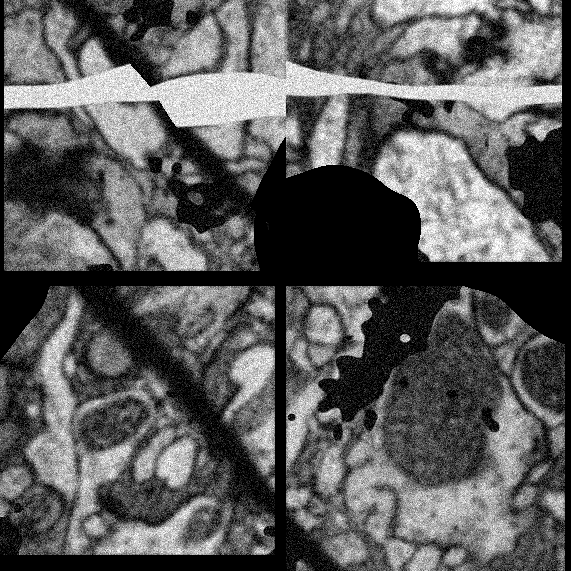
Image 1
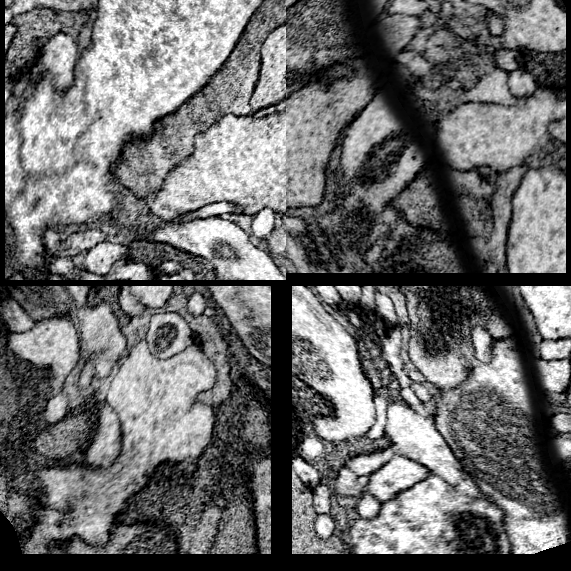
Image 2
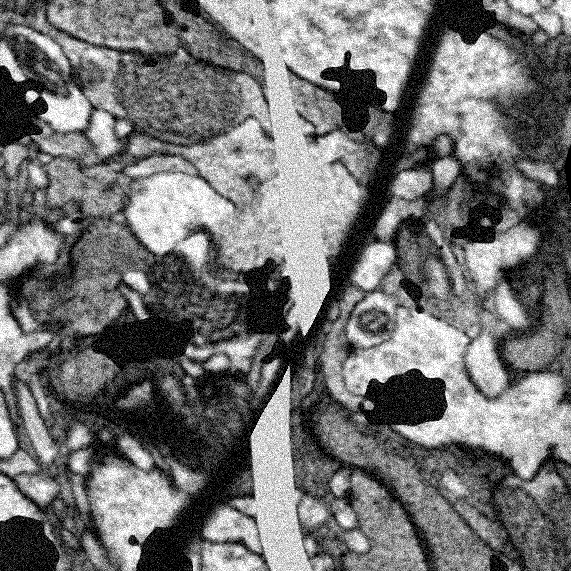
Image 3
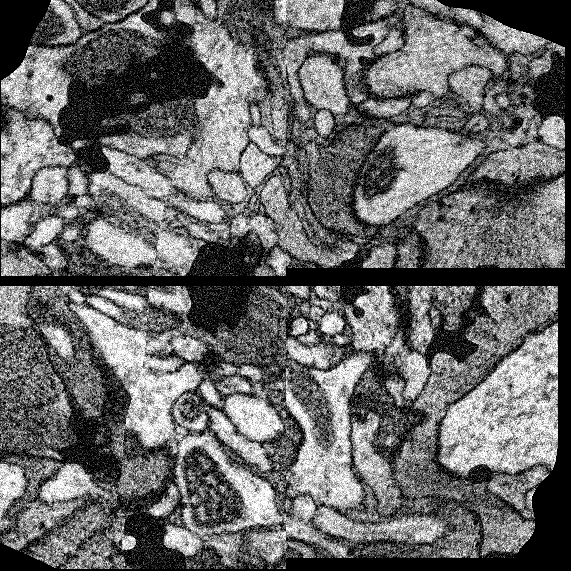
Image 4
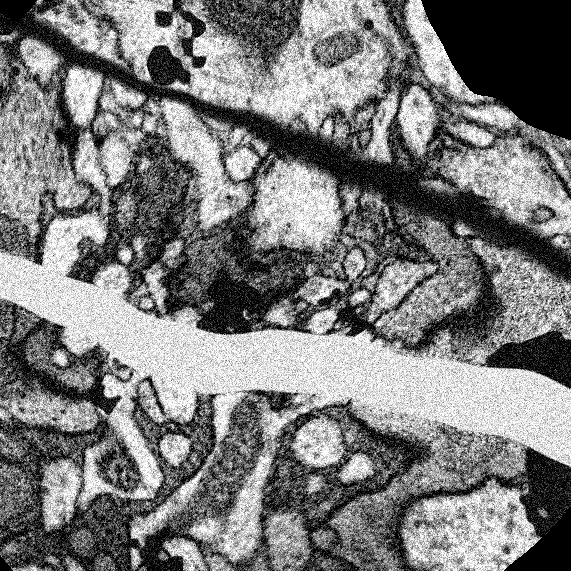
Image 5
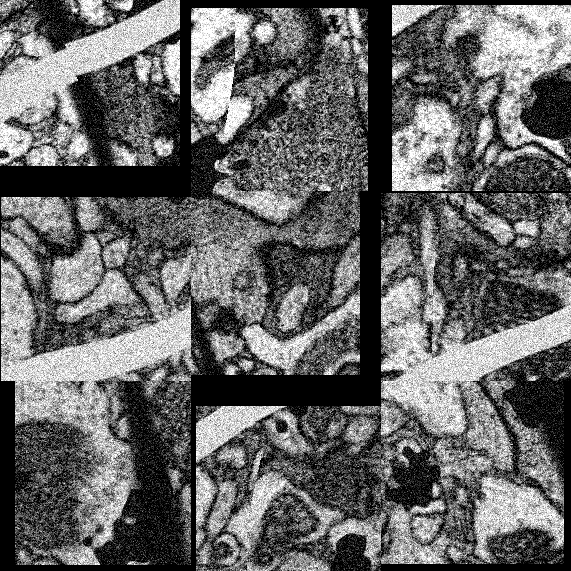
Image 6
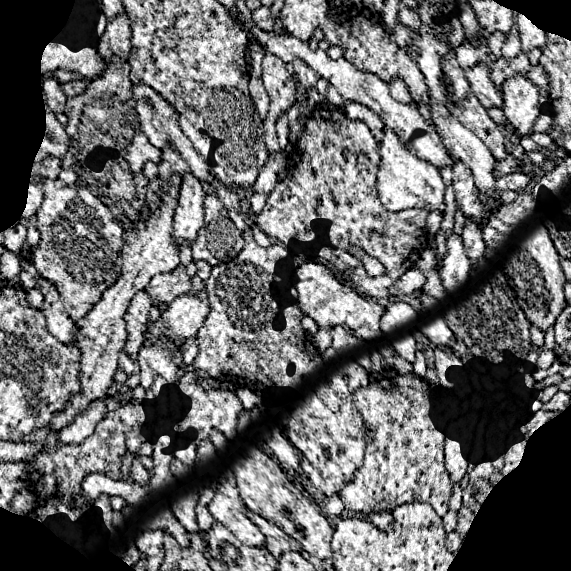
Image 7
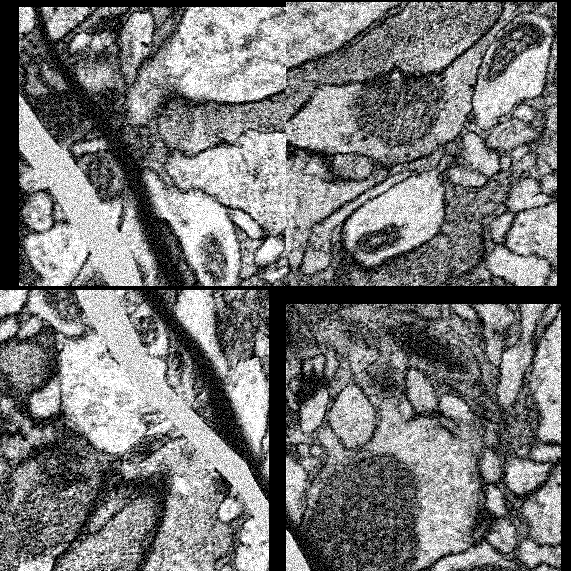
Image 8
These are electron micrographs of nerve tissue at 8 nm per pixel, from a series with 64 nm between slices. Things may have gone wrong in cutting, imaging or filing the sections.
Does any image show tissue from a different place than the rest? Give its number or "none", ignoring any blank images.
7

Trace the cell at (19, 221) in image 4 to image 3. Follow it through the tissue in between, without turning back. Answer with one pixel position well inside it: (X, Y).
(356, 541)

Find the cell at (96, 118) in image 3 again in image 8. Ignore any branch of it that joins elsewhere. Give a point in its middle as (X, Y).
(473, 154)

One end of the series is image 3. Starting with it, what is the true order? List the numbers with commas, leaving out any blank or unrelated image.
3, 2, 8, 1, 4, 6, 5

